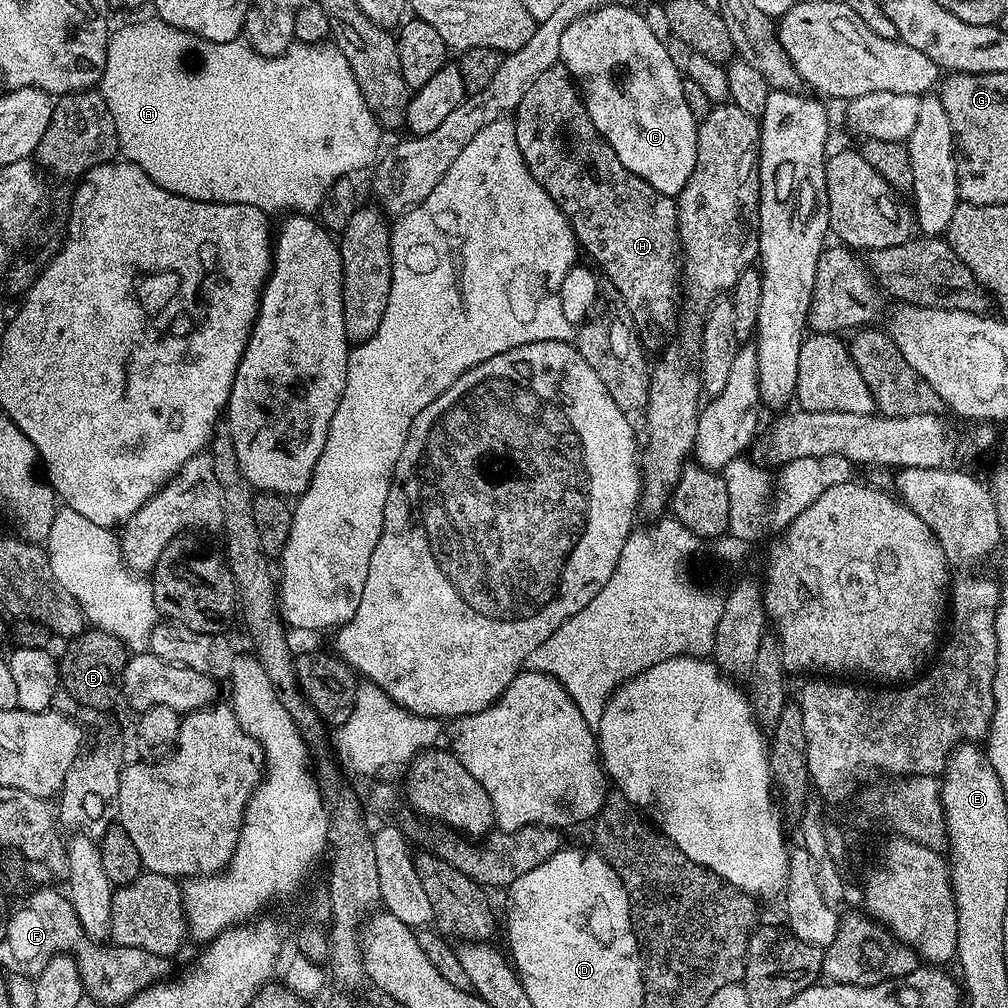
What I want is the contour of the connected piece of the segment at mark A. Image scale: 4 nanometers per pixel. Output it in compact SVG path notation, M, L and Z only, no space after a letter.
M159 18L151 19L145 24L128 24L117 32L115 29L109 35L106 66L104 73L100 76L98 91L103 96L106 106L110 106L110 114L116 123L116 133L123 159L138 165L155 184L162 186L162 190L170 190L170 194L178 194L182 198L190 198L198 202L258 206L263 212L269 214L275 214L275 212L316 214L320 211L320 203L326 190L330 190L330 186L334 186L338 178L352 176L363 168L371 169L375 165L378 153L381 151L382 125L366 106L362 98L362 90L358 90L358 82L354 80L354 70L350 70L350 62L346 62L346 54L342 54L342 50L336 47L335 43L293 42L282 55L266 57L259 56L247 43L239 39L226 42L203 40L201 36L193 36L191 32L172 28Z

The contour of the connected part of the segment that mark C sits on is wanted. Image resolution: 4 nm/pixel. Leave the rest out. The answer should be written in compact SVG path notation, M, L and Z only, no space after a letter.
M613 2L610 6L600 8L597 12L587 12L585 16L579 16L570 26L566 26L566 34L562 34L560 59L572 75L572 79L579 82L578 88L582 93L586 110L590 114L590 122L594 122L598 134L612 147L614 154L618 154L618 162L622 162L622 166L626 166L626 170L638 174L638 178L650 182L650 186L654 186L654 190L673 198L679 196L680 191L686 186L686 182L690 182L690 174L694 170L698 122L694 118L694 114L690 114L690 106L686 106L686 98L682 94L685 77L680 75L680 72L674 66L674 62L670 62L667 43L654 38L647 15L643 11L641 13L635 12L632 8L619 8L619 3Z

